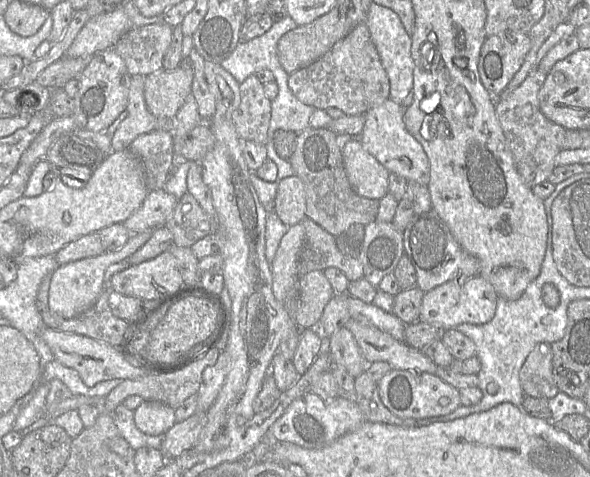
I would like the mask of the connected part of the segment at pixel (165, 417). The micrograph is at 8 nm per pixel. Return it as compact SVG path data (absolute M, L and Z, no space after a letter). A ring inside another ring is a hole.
M144 400L134 411L134 422L147 435L164 435L176 423L175 409L159 401Z

